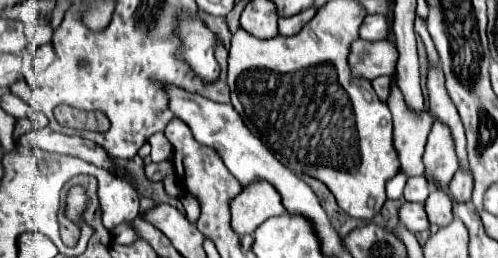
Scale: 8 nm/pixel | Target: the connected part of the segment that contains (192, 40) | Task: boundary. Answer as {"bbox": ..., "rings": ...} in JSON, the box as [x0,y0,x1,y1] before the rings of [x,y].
{"bbox":[179,18,219,82],"rings":[[[179,18],[179,38],[183,42],[181,58],[189,62],[189,66],[203,80],[213,82],[219,76],[219,64],[213,56],[215,50],[215,34],[199,20],[199,18]]]}

